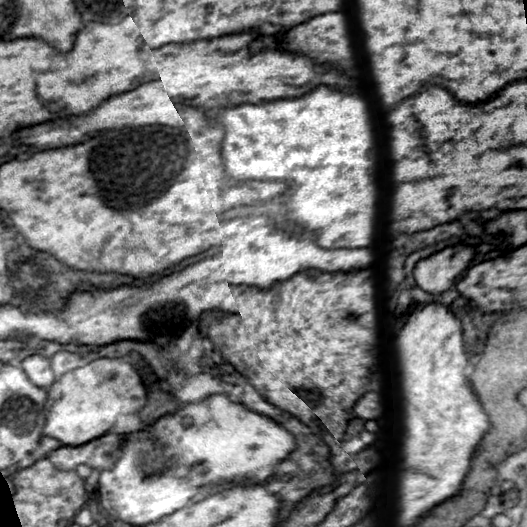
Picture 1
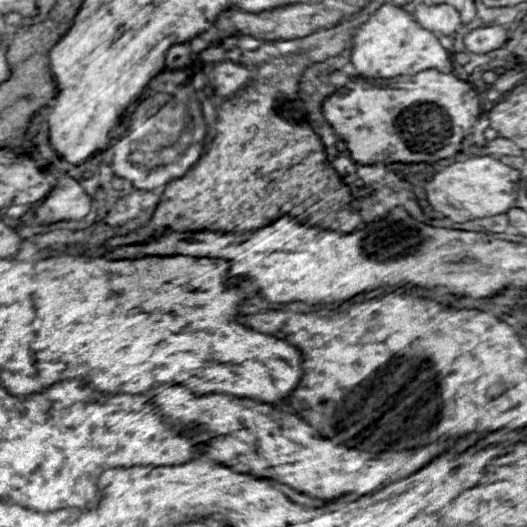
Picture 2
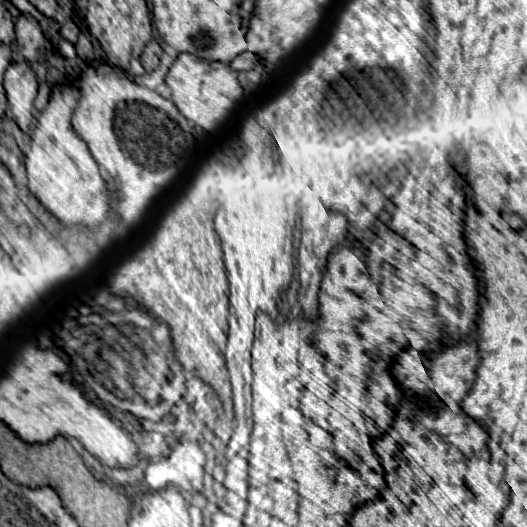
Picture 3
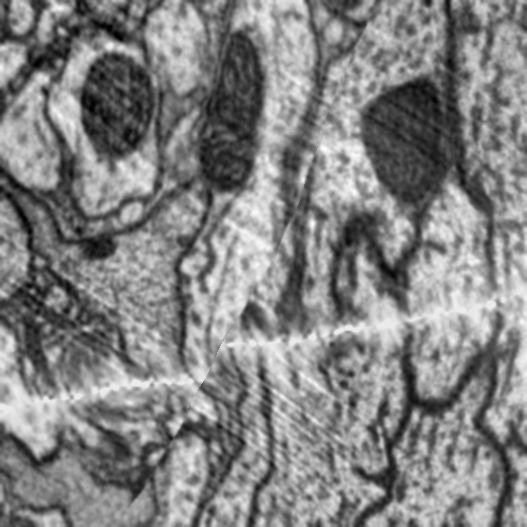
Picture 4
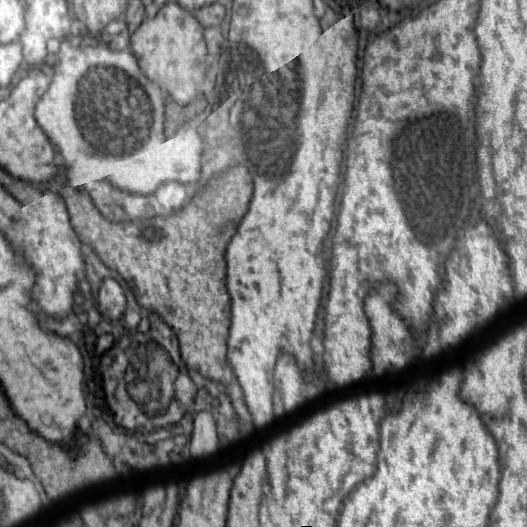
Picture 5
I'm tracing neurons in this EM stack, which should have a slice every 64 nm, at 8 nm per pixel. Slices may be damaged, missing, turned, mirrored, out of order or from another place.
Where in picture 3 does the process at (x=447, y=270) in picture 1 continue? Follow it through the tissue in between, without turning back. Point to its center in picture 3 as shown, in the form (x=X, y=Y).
(x=186, y=466)

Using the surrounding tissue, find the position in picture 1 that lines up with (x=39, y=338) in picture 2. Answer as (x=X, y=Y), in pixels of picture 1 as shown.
(x=421, y=147)

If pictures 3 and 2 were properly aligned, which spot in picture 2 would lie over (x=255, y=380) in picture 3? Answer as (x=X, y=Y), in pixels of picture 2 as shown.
(x=151, y=263)

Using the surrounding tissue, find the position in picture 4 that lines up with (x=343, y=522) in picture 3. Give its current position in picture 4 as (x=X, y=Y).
(x=356, y=526)

